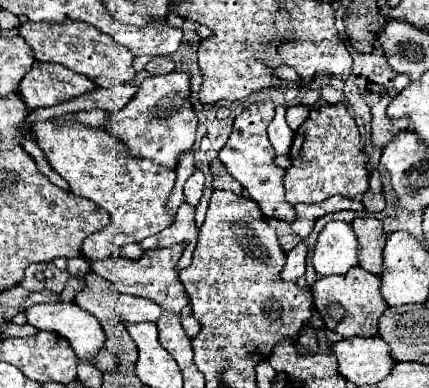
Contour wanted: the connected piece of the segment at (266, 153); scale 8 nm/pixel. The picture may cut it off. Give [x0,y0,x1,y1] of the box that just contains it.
[218,100,296,222]

